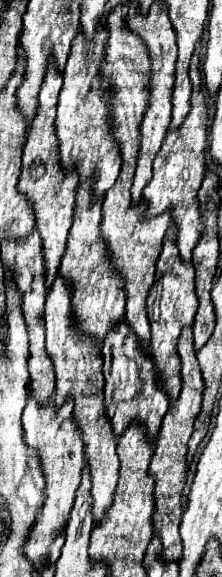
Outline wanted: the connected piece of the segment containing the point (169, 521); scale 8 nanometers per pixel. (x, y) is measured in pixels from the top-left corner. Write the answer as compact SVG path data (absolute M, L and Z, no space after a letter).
M184 327L180 341L178 341L178 353L182 361L182 391L180 397L170 405L168 413L164 415L160 433L158 433L158 445L156 453L150 463L150 475L156 477L156 511L154 511L154 531L158 533L162 545L164 545L164 559L166 561L178 561L182 557L182 539L178 535L178 523L182 519L182 487L186 485L186 473L188 473L188 441L192 435L194 421L200 413L202 405L202 375L194 351L194 333L192 327Z

